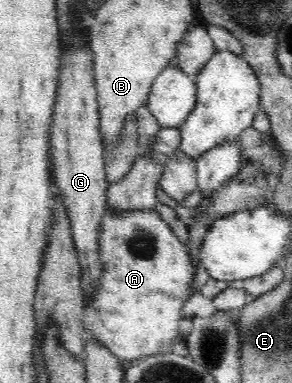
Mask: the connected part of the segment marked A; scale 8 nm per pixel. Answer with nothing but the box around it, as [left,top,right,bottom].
[84,206,194,363]

